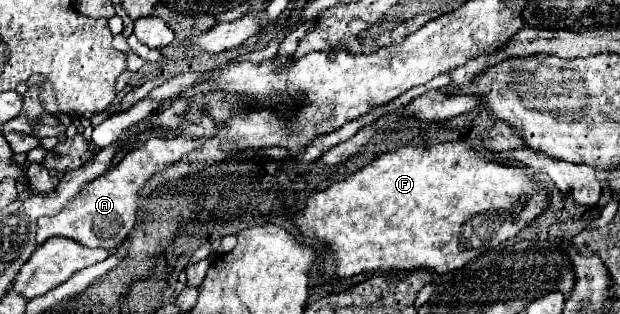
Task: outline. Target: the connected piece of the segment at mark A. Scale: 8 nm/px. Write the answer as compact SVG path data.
M149 136L141 144L129 148L121 162L107 170L101 178L97 178L85 192L69 204L69 208L61 210L57 216L51 218L41 218L39 220L39 230L37 230L37 242L43 244L51 236L65 236L73 238L79 244L85 244L89 248L107 248L115 250L125 236L133 230L135 226L135 214L141 204L141 194L139 190L147 184L151 176L161 172L163 168L173 166L179 162L183 156L193 152L193 138L187 136L173 136L173 138L163 138L163 136Z

